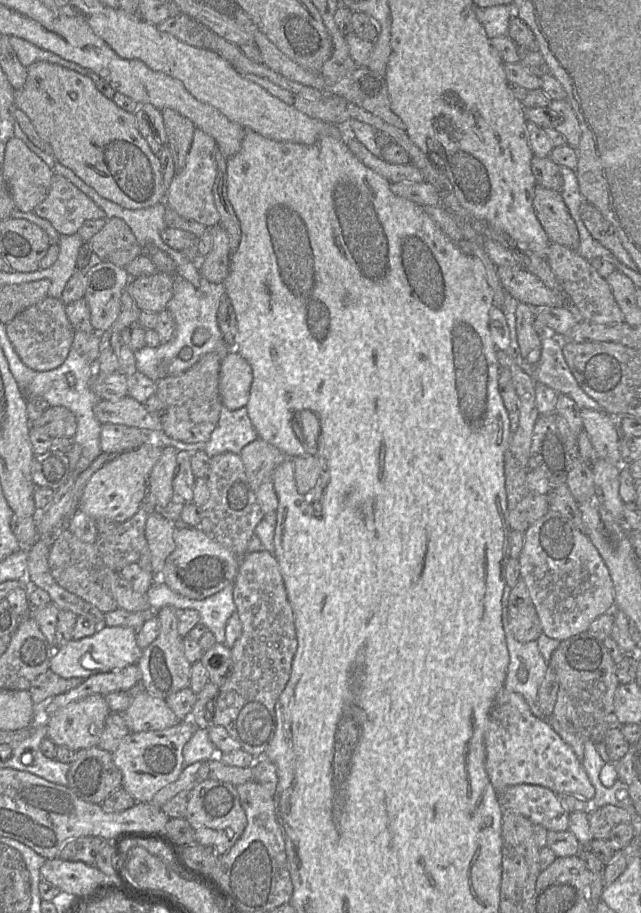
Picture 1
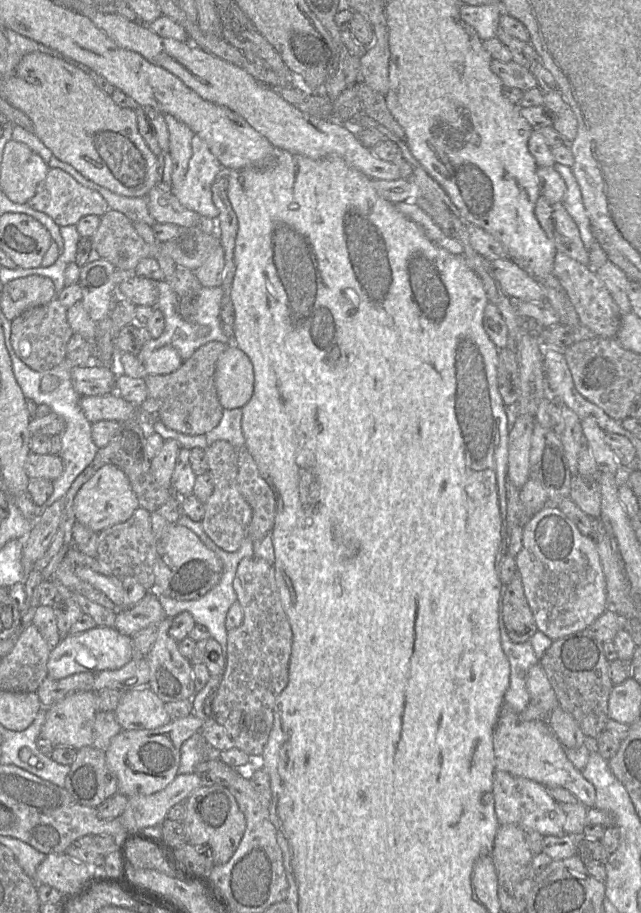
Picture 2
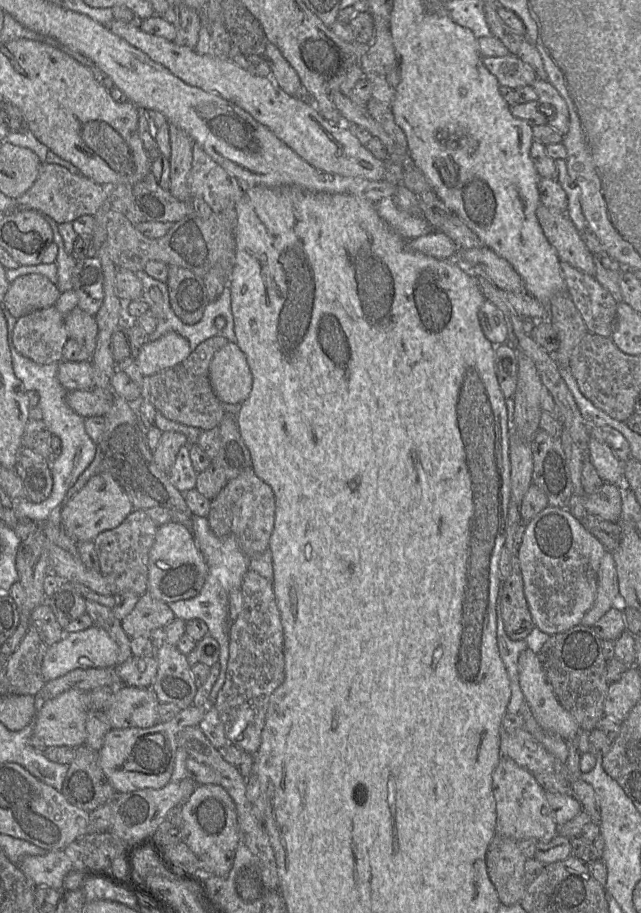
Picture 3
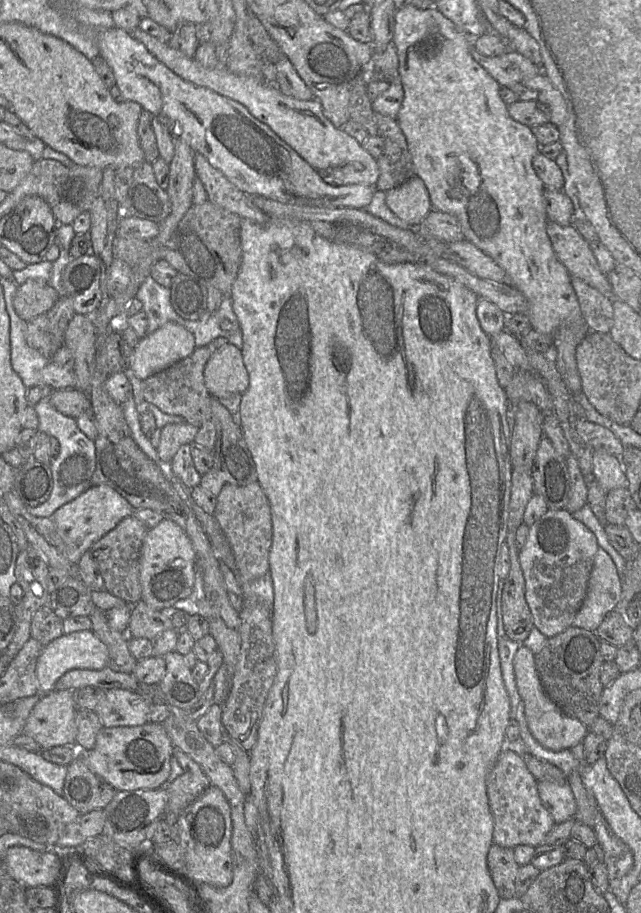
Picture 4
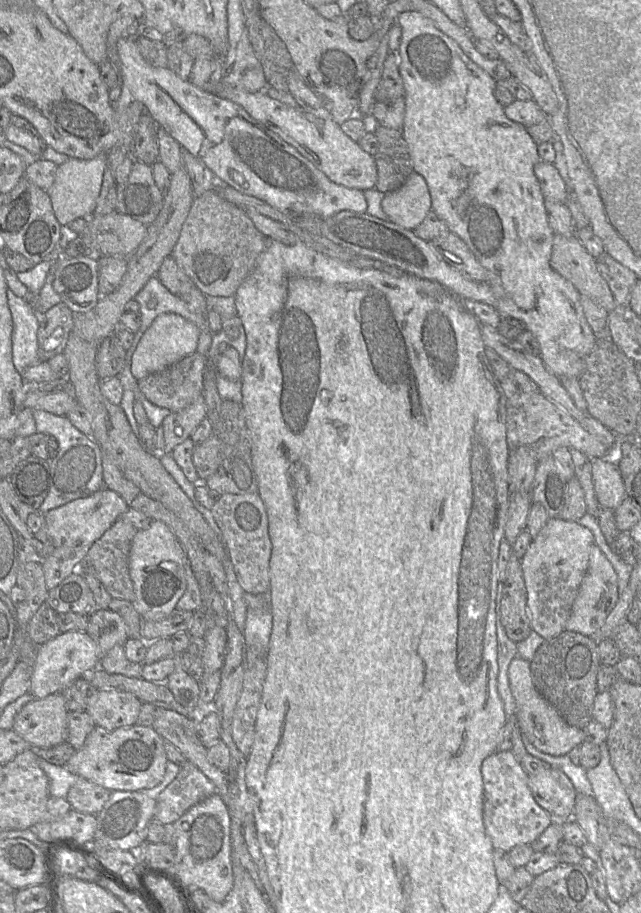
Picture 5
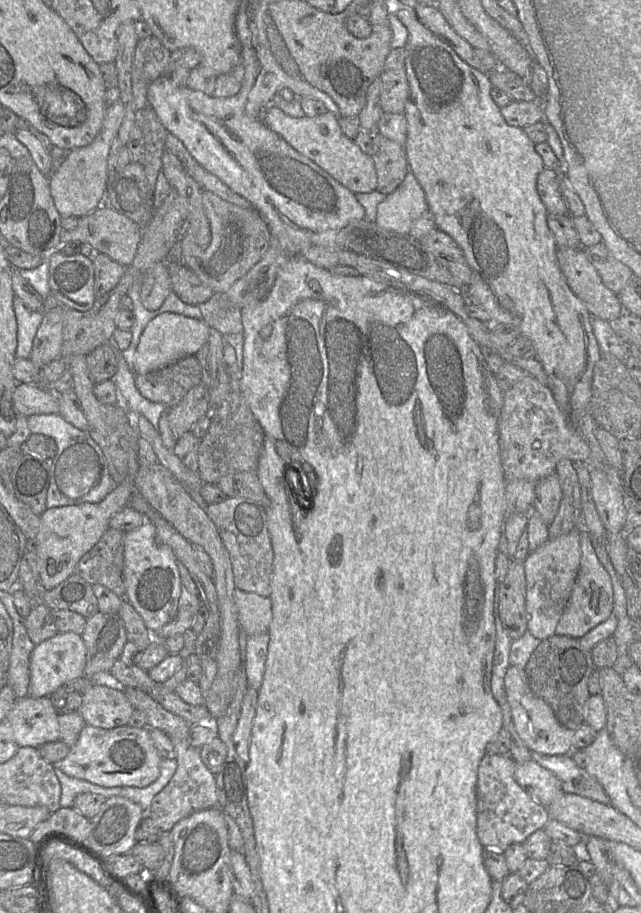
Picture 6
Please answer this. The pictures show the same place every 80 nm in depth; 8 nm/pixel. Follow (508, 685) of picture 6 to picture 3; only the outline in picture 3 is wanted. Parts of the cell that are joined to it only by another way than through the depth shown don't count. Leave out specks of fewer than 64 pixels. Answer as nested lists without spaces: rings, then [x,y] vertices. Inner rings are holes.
[[[527,648],[518,658],[519,684],[525,702],[537,723],[563,739],[575,739],[581,729],[572,715],[557,700],[541,663]]]

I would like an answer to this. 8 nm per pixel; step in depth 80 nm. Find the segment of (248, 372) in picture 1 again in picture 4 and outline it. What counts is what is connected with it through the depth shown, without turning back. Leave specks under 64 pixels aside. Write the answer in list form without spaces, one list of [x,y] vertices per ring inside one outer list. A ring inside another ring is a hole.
[[[228,343],[215,351],[205,366],[204,381],[217,399],[243,395],[249,386],[249,376],[241,350]]]

